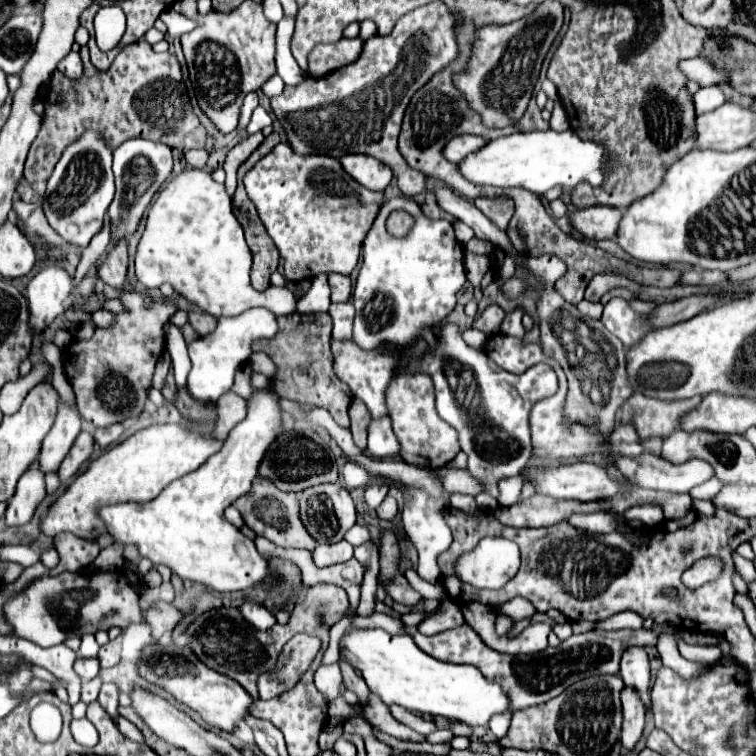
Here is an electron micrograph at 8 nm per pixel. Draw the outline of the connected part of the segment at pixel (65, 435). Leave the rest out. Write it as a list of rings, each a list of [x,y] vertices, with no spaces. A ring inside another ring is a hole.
[[[58,401],[56,421],[52,425],[52,431],[48,431],[48,435],[44,437],[42,453],[40,453],[40,465],[44,473],[60,467],[62,459],[74,445],[80,431],[82,431],[82,419],[78,411],[72,405]]]

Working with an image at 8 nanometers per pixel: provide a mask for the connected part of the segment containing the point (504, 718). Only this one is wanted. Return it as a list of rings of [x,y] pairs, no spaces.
[[[506,711],[506,713],[500,713],[500,715],[494,715],[492,719],[490,719],[490,729],[492,729],[492,733],[496,735],[496,739],[502,739],[504,735],[506,735],[506,731],[508,731],[508,727],[510,727],[510,719],[512,719],[512,713],[510,711]]]

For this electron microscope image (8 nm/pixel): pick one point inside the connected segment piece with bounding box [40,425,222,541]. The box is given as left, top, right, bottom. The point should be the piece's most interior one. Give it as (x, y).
(137, 469)

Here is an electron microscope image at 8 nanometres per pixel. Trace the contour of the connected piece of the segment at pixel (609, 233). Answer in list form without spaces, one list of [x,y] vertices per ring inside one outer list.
[[[584,207],[570,213],[570,225],[578,231],[586,241],[600,239],[616,239],[616,229],[622,219],[622,211],[616,207]]]

